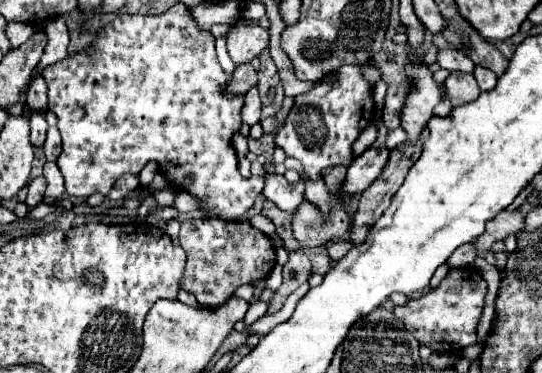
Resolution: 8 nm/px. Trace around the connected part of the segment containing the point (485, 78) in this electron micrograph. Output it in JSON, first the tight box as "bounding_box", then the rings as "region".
{"bounding_box":[473,66,497,90],"region":[[[475,66],[475,72],[473,72],[477,84],[481,90],[493,90],[495,84],[497,84],[497,76],[493,76],[491,70],[487,68],[481,68],[481,66]]]}

